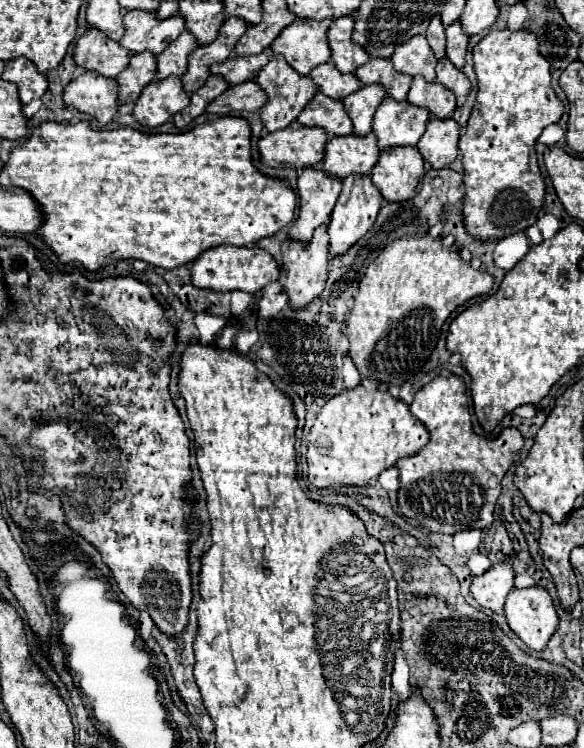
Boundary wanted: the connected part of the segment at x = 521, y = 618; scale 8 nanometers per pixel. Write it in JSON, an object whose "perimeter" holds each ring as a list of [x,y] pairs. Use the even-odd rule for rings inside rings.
{"perimeter":[[[542,586],[514,588],[504,610],[508,626],[530,650],[542,650],[560,622],[554,600]]]}

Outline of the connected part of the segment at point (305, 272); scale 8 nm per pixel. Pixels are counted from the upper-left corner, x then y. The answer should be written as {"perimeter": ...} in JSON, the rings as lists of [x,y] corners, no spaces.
{"perimeter":[[[326,224],[316,228],[316,234],[312,236],[312,242],[290,242],[288,248],[282,254],[282,274],[280,282],[284,286],[284,292],[290,296],[290,302],[294,308],[302,308],[310,300],[318,298],[324,290],[324,284],[328,280],[328,230]]]}

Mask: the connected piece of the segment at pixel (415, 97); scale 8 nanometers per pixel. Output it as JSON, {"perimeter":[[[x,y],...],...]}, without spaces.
{"perimeter":[[[414,78],[408,92],[408,102],[428,108],[434,118],[448,118],[456,108],[456,96],[450,90],[444,90],[438,82],[424,82],[424,78]]]}

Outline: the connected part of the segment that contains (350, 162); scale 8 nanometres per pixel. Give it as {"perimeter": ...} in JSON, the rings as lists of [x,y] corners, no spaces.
{"perimeter":[[[372,134],[366,136],[340,136],[330,138],[326,144],[326,156],[322,168],[328,174],[346,178],[348,174],[370,174],[372,166],[380,158],[380,148]]]}

